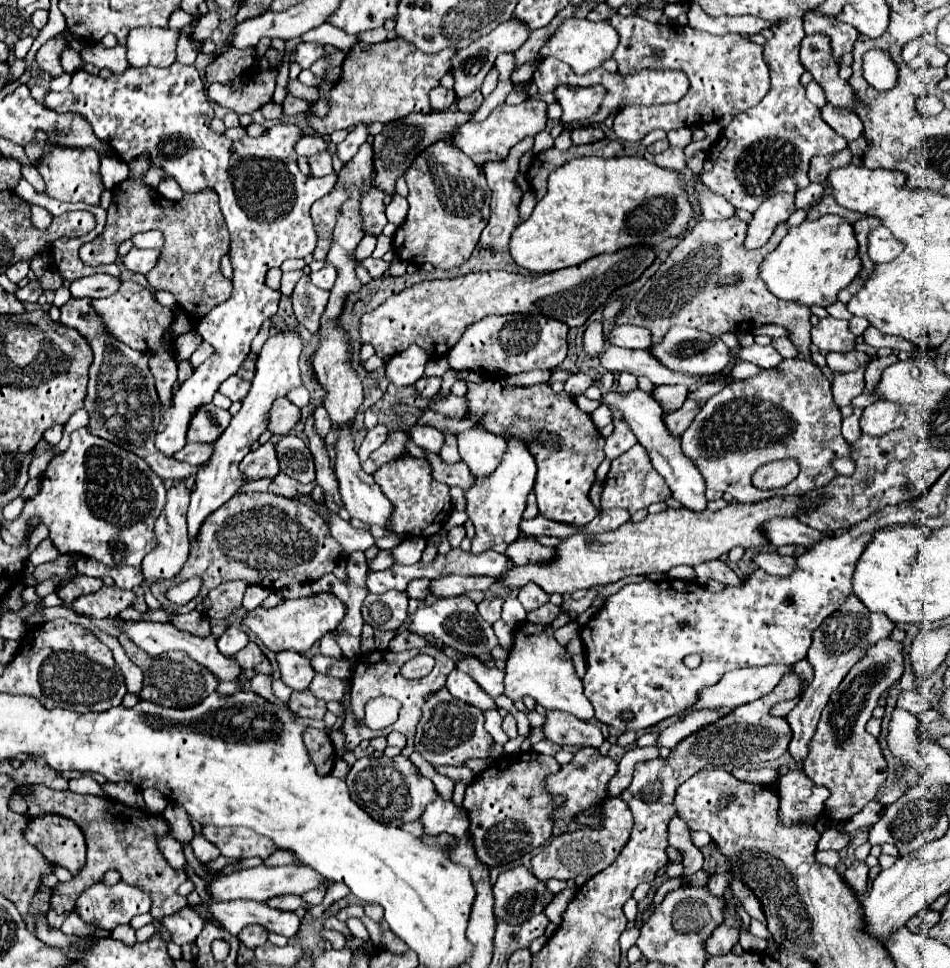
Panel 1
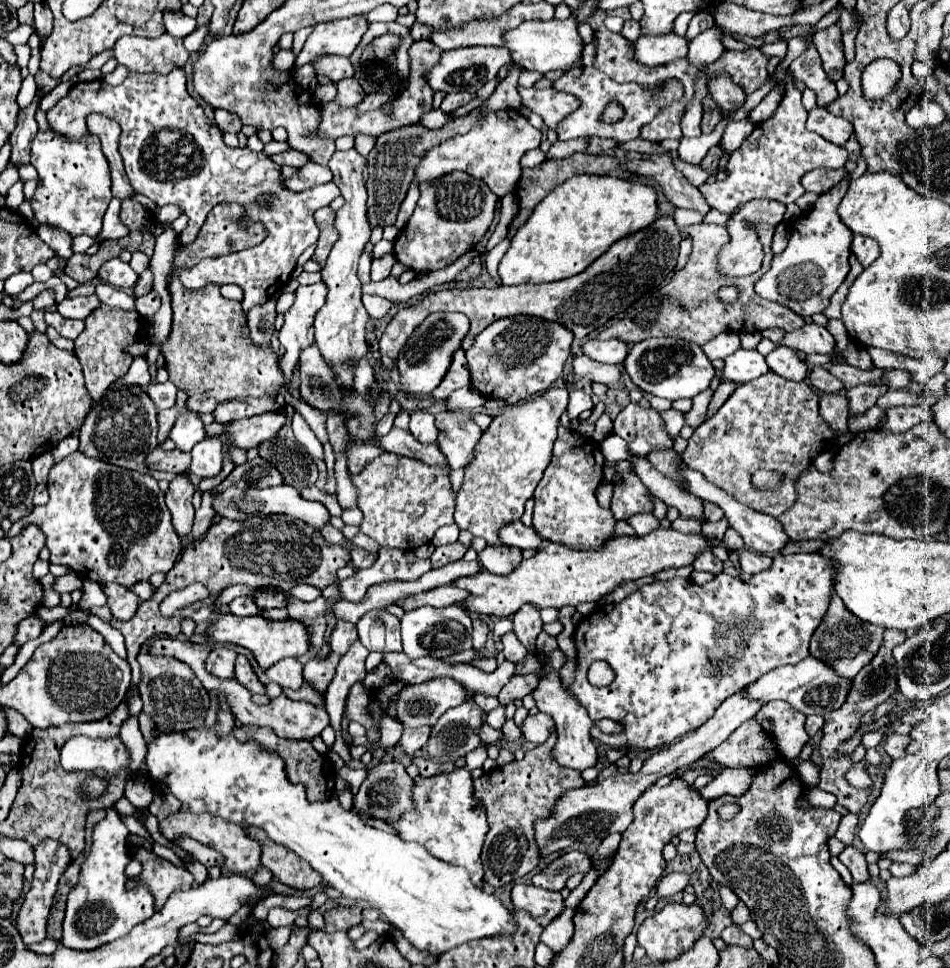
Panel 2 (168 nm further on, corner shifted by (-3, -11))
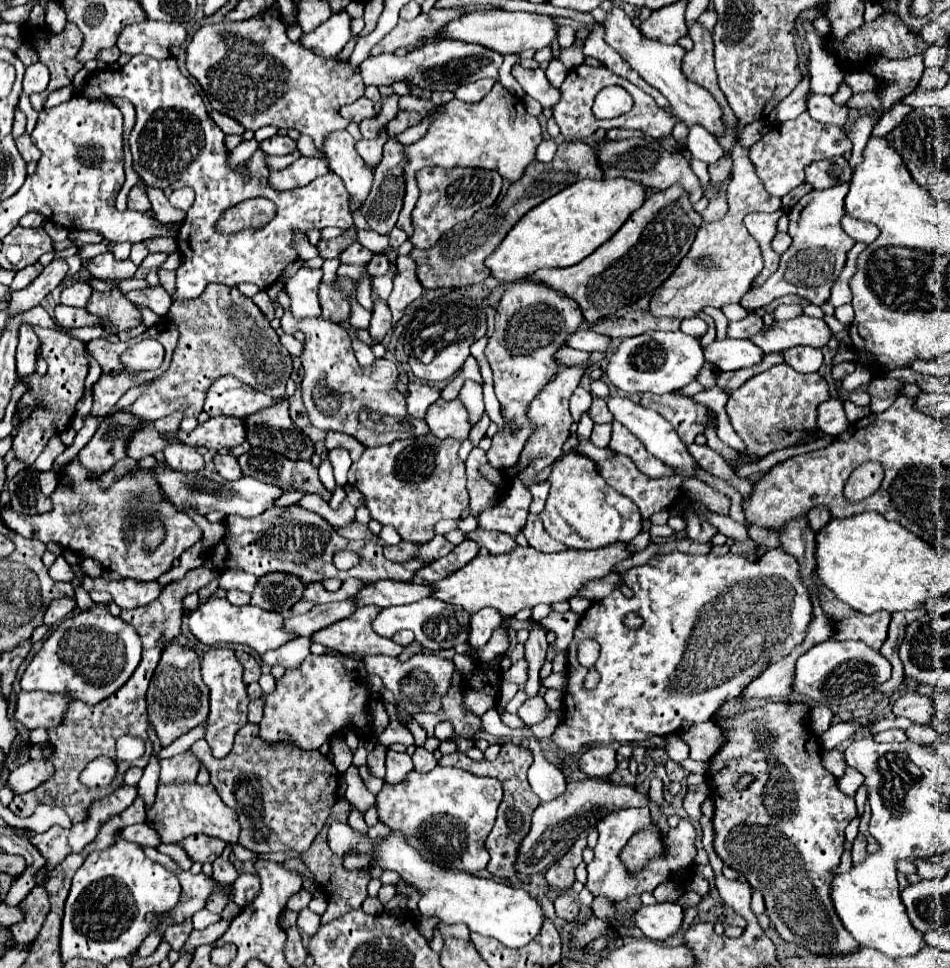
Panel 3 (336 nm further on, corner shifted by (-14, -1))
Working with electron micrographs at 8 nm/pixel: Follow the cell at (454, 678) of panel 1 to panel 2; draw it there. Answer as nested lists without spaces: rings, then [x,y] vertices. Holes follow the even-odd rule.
[[[437,678],[405,686],[397,704],[397,718],[411,728],[433,726],[445,710],[463,702],[467,702],[467,688],[463,684],[453,678]]]

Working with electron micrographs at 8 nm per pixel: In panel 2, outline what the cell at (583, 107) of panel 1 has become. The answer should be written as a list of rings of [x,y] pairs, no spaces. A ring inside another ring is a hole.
[[[519,86],[519,94],[521,94],[523,104],[531,108],[535,114],[539,114],[545,120],[545,124],[553,130],[557,130],[561,120],[581,106],[581,102],[575,96],[565,94],[565,92],[555,92],[551,88],[537,90],[537,88]]]

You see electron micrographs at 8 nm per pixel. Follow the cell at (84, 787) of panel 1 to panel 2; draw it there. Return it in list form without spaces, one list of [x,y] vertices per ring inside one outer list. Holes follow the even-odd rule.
[[[115,808],[105,810],[107,816],[93,830],[93,846],[89,858],[83,862],[79,884],[67,898],[67,912],[63,922],[63,944],[73,950],[93,950],[101,944],[117,940],[131,932],[137,924],[149,920],[155,912],[153,896],[147,888],[127,890],[125,866],[129,864],[127,836],[121,814]]]

